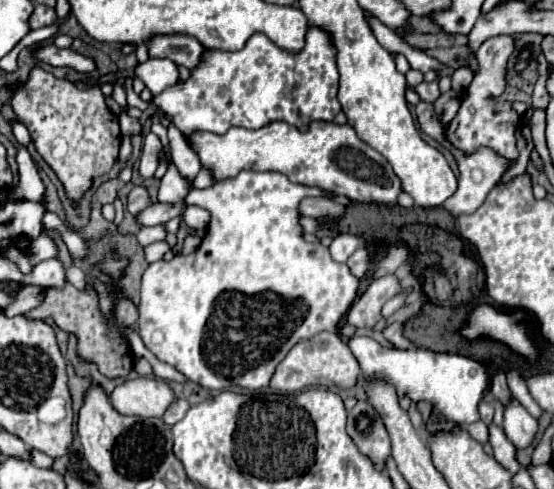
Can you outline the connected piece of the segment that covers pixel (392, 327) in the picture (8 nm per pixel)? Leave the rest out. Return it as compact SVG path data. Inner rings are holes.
M388 323L388 325L384 327L384 337L386 337L386 341L390 341L394 347L402 347L402 349L410 347L410 341L402 335L402 323Z

